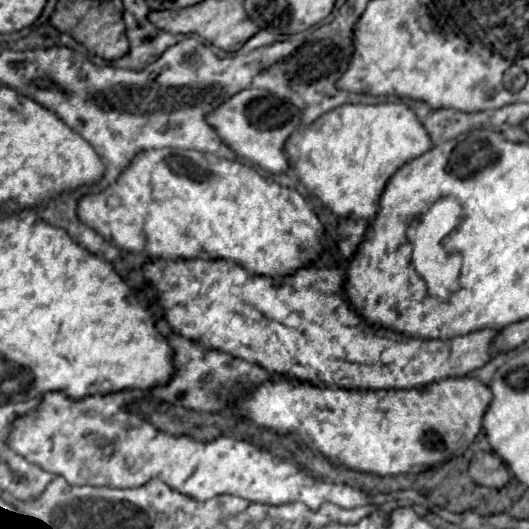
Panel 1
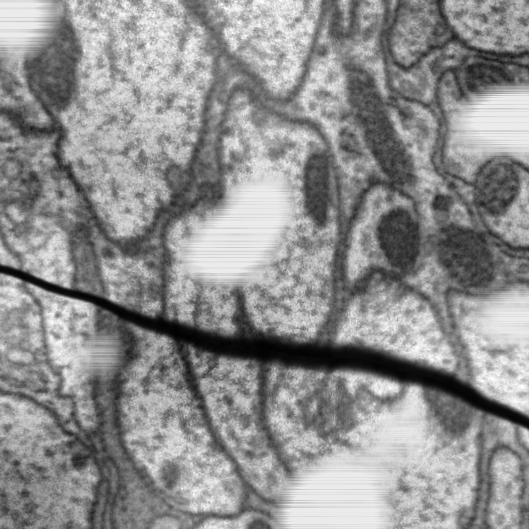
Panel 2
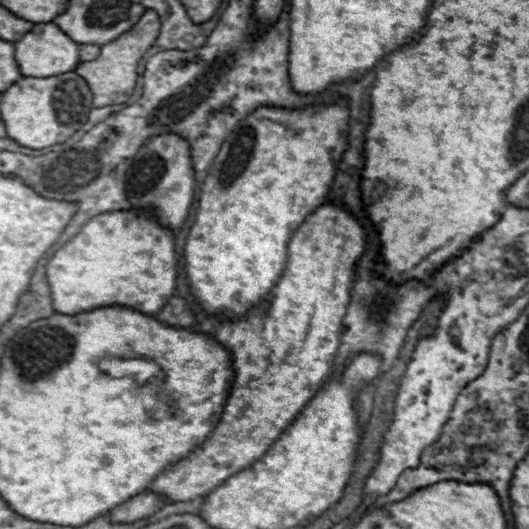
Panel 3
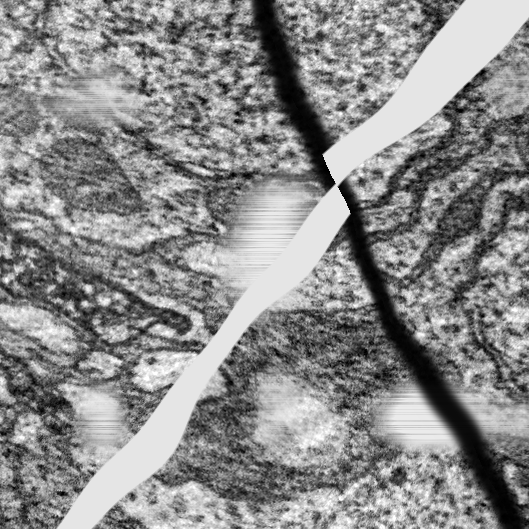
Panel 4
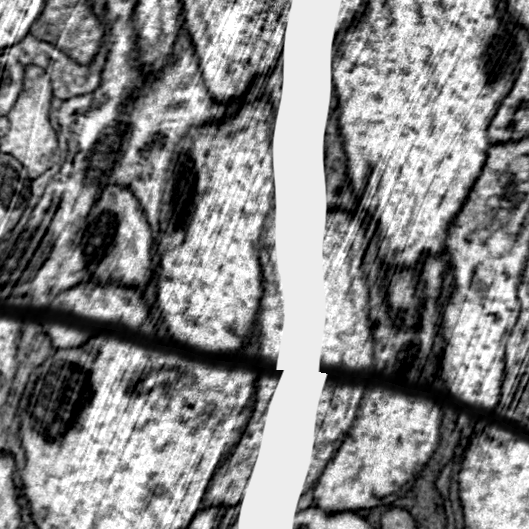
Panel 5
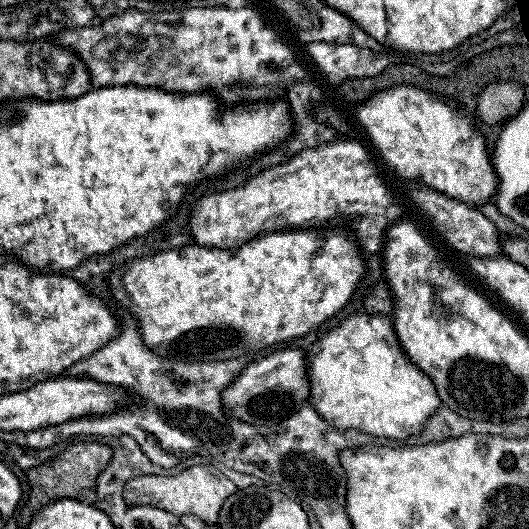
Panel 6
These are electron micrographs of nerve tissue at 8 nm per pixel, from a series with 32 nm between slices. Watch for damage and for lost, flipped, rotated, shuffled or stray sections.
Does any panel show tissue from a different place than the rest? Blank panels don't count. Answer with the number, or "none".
4

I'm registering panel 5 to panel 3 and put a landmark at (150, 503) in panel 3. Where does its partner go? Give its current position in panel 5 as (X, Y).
(213, 513)

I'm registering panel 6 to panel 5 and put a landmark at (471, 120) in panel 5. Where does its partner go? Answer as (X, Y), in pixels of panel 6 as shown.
(72, 119)

